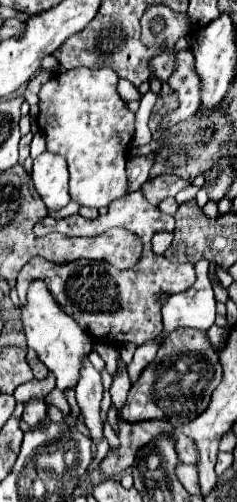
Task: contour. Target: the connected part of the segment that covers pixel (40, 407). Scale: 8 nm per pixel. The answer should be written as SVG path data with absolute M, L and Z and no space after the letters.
M30 399L30 401L24 403L22 419L24 419L30 427L38 427L38 423L46 419L46 409L48 409L48 405L44 403L44 399Z

